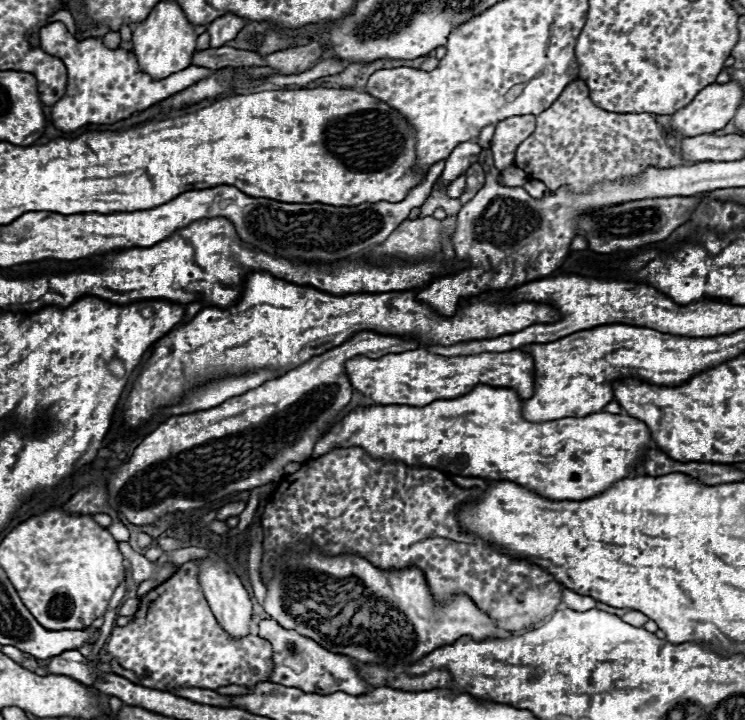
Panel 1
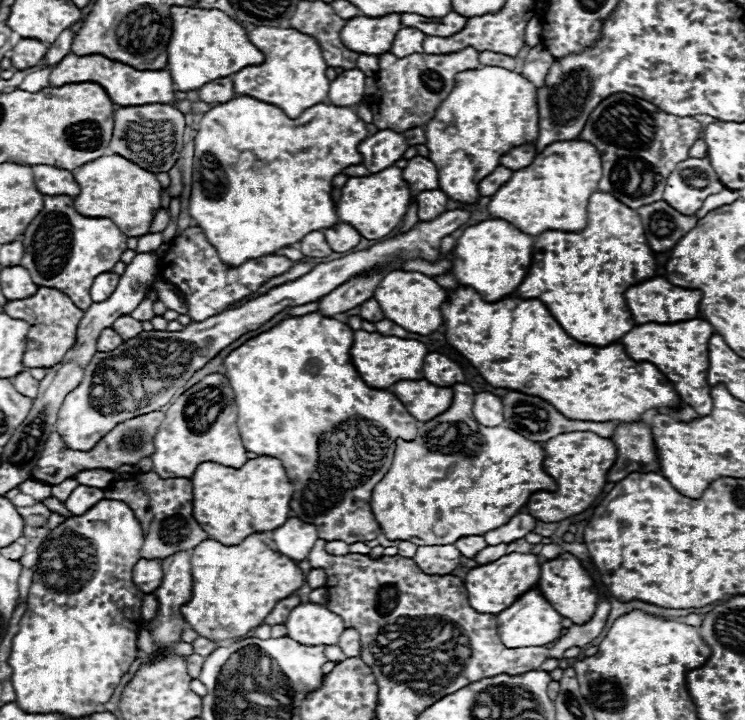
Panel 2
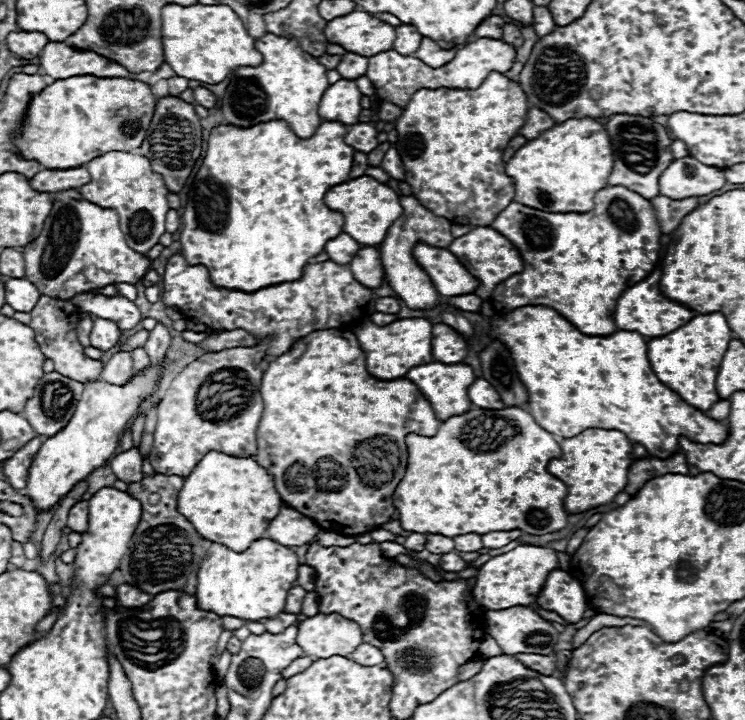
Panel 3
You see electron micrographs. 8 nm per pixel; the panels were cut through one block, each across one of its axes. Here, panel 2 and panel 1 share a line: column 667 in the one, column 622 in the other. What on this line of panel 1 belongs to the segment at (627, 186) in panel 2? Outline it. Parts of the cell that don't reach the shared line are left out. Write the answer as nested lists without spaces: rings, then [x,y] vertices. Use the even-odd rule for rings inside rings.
[[[576,80],[564,88],[560,98],[542,114],[538,114],[536,130],[516,148],[514,164],[522,168],[530,180],[540,180],[548,190],[568,186],[572,192],[590,192],[602,182],[618,182],[636,178],[646,168],[676,168],[696,164],[682,156],[682,136],[656,122],[654,114],[618,114],[606,112],[592,104],[584,80]]]

